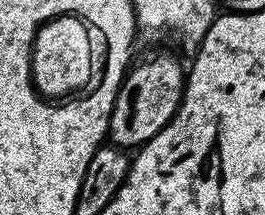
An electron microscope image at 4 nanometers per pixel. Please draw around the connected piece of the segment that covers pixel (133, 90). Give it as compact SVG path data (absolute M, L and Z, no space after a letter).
M149 55L142 63L134 62L115 97L113 112L109 118L108 138L112 146L122 149L140 149L155 133L159 133L171 121L179 109L185 90L186 68L173 55Z

